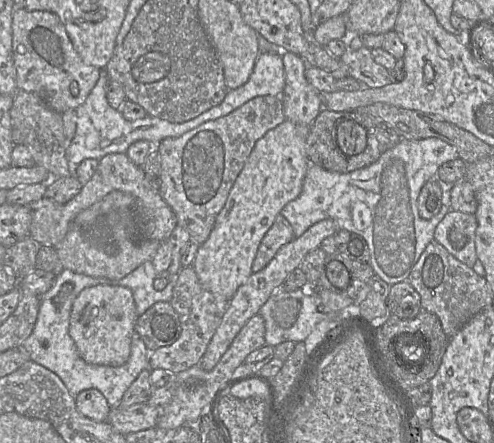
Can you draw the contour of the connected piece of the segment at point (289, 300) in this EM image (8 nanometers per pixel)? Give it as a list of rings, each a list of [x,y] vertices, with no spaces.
[[[308,289],[277,290],[258,313],[265,323],[265,343],[275,347],[284,341],[304,342],[315,326],[327,317],[327,314],[318,311],[319,305],[318,296],[312,295]]]

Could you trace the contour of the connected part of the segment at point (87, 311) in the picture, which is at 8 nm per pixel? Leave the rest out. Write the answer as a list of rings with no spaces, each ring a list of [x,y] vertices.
[[[119,285],[91,286],[83,289],[73,301],[69,335],[80,357],[87,363],[118,367],[130,357],[137,318],[136,305],[130,289]]]

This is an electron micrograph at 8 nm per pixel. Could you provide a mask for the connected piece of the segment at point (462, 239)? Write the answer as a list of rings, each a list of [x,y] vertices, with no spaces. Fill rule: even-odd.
[[[450,210],[438,223],[434,239],[450,254],[470,268],[477,260],[475,214]]]

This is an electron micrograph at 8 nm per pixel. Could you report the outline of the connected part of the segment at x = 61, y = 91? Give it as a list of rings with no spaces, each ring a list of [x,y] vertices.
[[[13,11],[12,55],[17,90],[36,94],[61,115],[81,106],[100,76],[99,68],[83,62],[58,16],[49,11]]]

